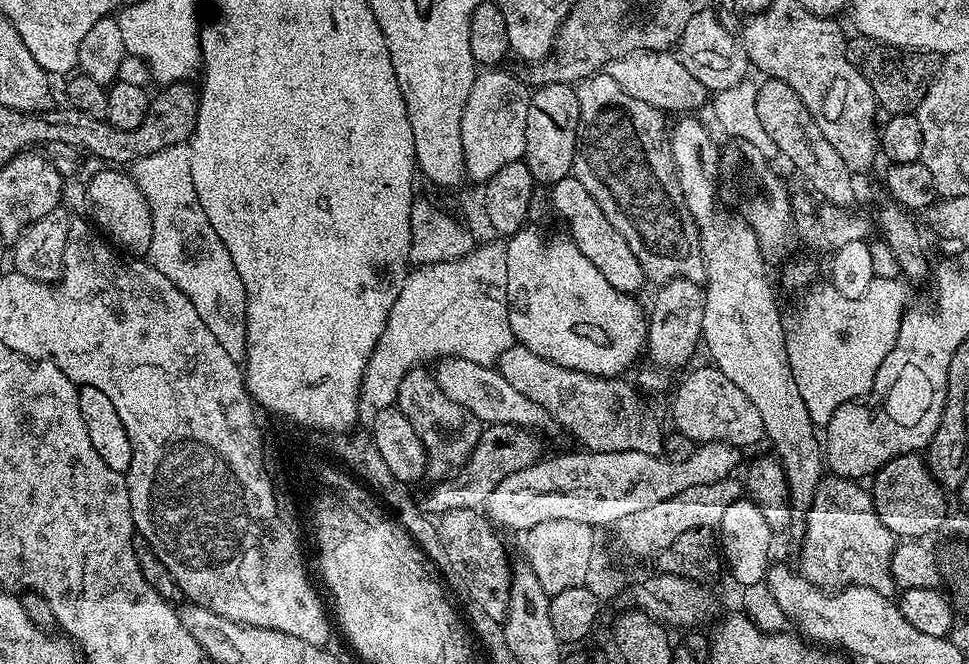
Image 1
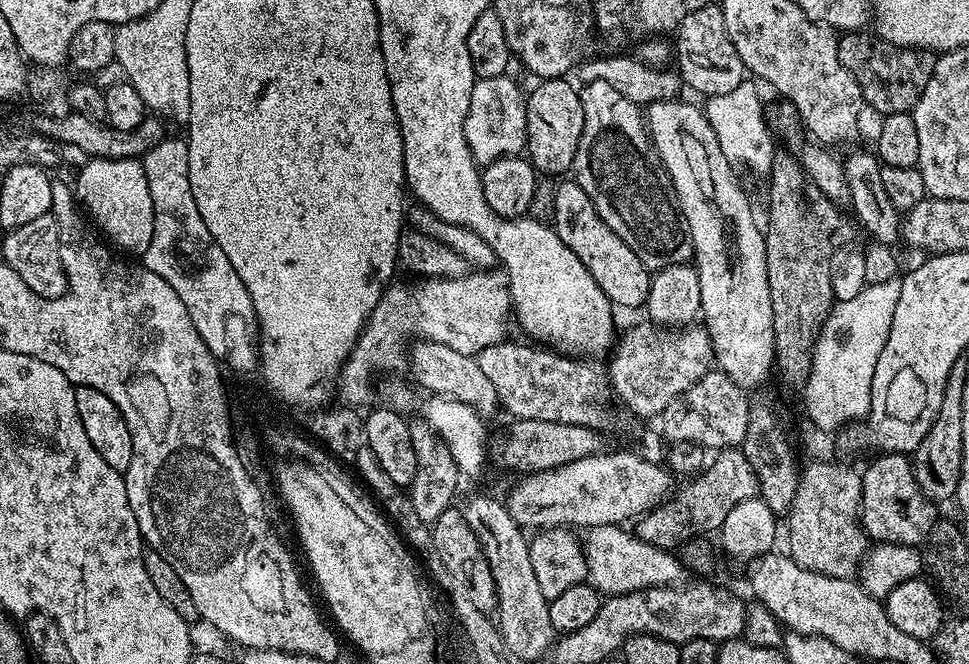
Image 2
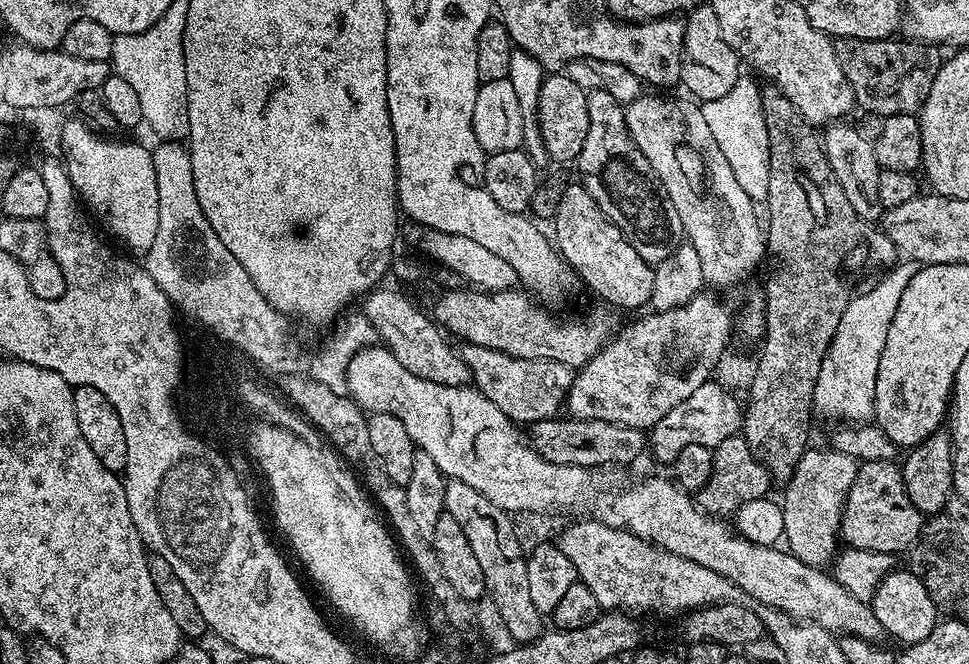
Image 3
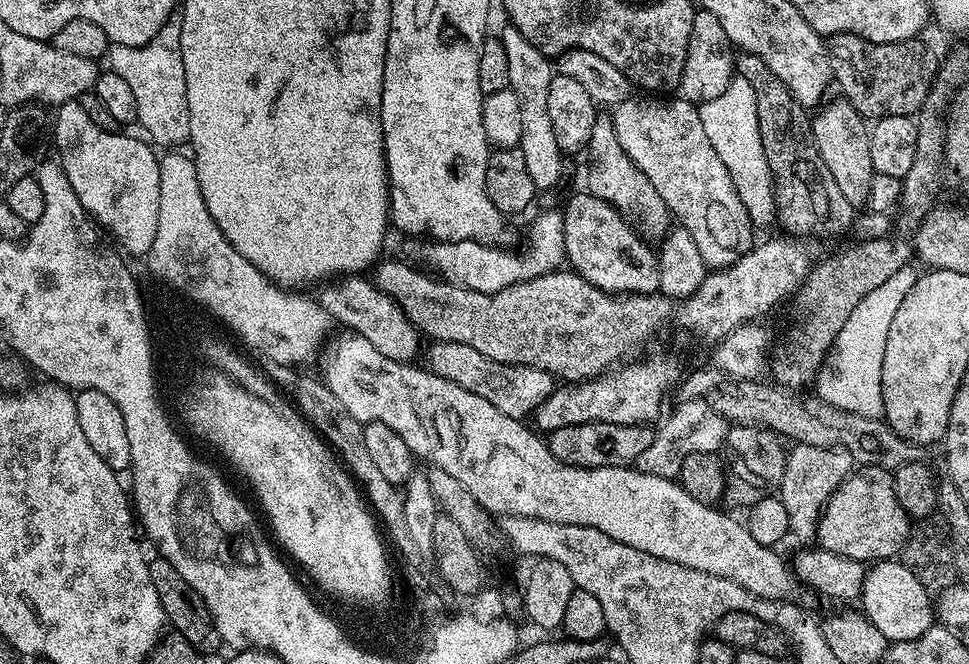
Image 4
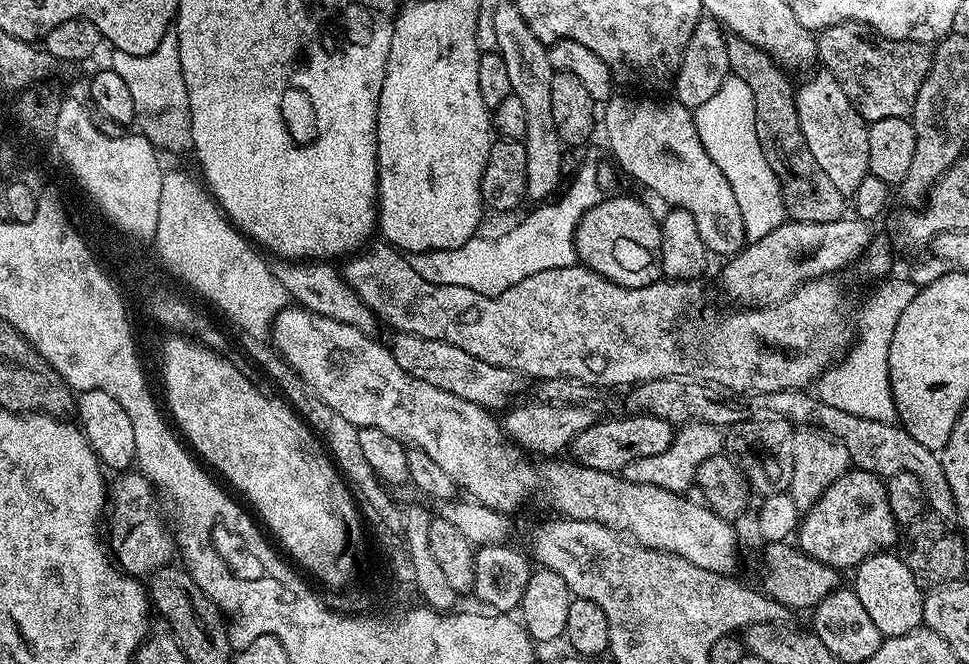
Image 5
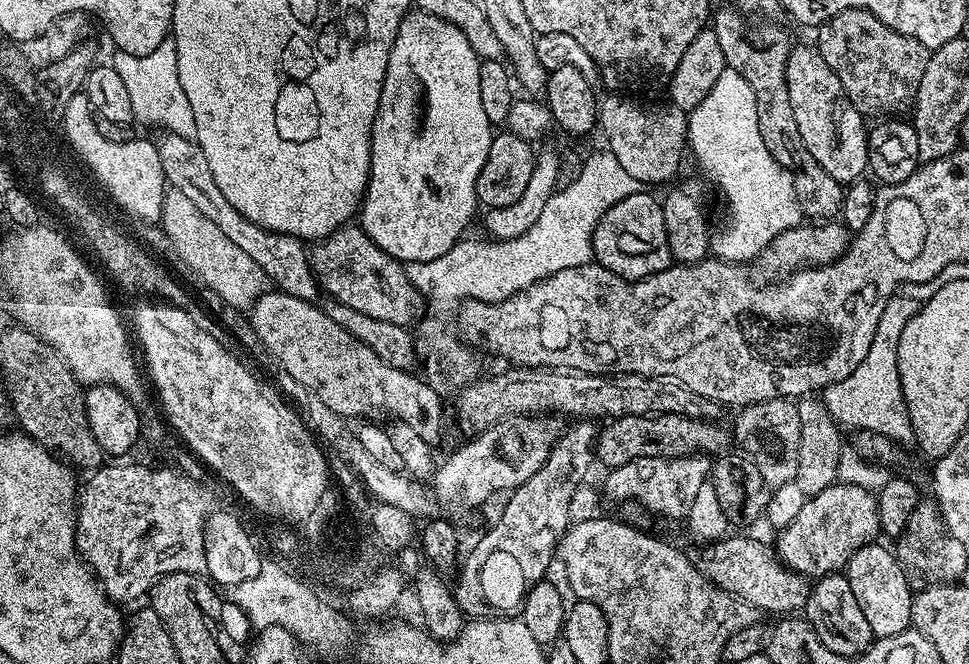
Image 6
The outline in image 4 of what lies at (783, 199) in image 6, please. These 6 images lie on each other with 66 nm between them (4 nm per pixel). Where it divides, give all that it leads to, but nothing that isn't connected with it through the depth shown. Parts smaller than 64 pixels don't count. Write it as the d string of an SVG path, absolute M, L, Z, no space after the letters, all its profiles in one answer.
M733 75L730 86L726 86L718 98L710 98L710 102L699 105L699 109L706 138L710 138L710 146L714 146L718 158L722 158L734 182L734 190L738 190L738 198L742 198L742 206L746 206L746 214L753 225L760 229L773 223L776 220L774 186L770 166L766 162L766 150L762 150L762 138L758 134L758 106L754 103L750 82Z

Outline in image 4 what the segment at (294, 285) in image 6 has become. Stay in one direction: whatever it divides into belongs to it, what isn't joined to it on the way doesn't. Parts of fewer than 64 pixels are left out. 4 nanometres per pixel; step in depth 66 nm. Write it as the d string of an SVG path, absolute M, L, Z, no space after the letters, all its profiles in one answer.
M355 276L342 278L323 285L319 289L317 303L326 310L337 325L341 324L351 333L359 334L378 350L378 354L386 354L386 358L394 358L401 362L415 361L415 356L421 355L420 340L422 333L406 318L406 314L393 300L375 283L365 277Z

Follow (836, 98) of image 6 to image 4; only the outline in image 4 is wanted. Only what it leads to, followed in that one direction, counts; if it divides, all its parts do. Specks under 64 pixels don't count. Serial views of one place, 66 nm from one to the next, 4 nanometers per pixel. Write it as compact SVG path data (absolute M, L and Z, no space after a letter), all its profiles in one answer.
M843 98L831 100L817 107L811 117L814 146L818 146L818 154L822 154L822 162L826 162L826 170L830 170L834 183L838 185L838 190L842 190L846 202L860 210L868 203L870 178L873 173L868 137L870 128L865 117L856 113L851 102Z

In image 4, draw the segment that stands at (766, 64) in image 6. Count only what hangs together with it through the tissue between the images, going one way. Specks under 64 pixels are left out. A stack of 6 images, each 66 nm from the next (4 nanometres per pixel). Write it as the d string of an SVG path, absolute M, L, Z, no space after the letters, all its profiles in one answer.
M740 52L734 60L735 75L746 78L754 90L754 103L758 106L758 134L762 138L762 150L766 150L766 162L770 166L774 198L776 199L776 220L785 233L793 237L836 236L853 227L858 215L857 209L838 190L818 146L814 146L812 121L809 109L802 107L790 94L786 82L749 52Z

